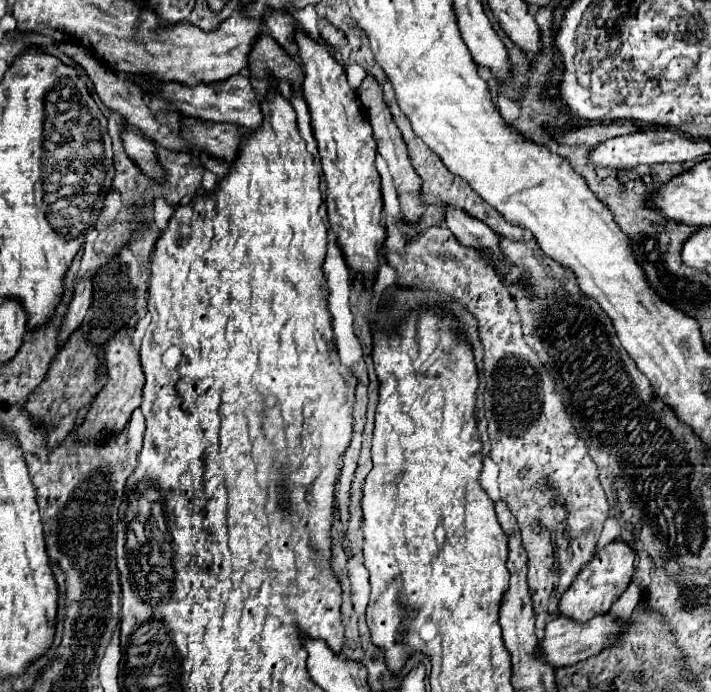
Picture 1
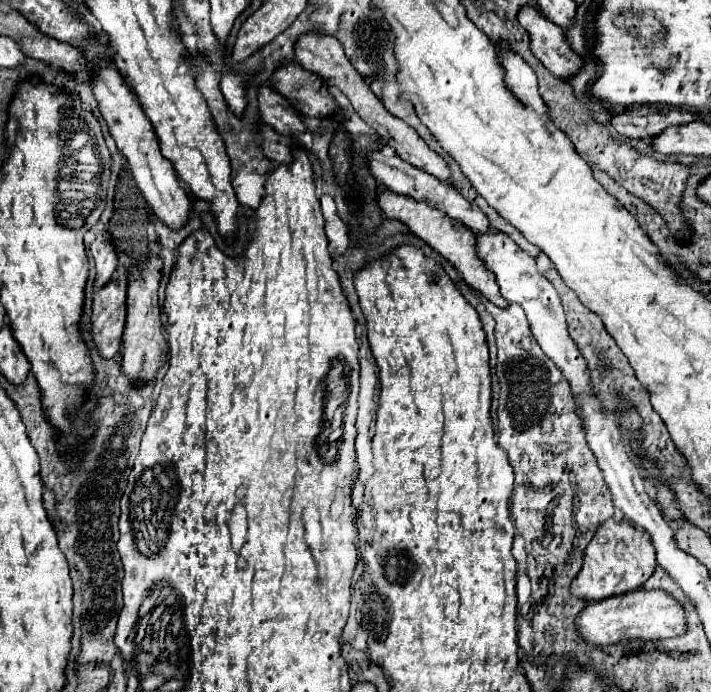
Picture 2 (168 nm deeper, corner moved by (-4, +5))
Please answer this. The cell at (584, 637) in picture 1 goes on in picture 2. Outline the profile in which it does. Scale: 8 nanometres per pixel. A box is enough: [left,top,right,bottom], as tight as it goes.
[576,590,686,646]

